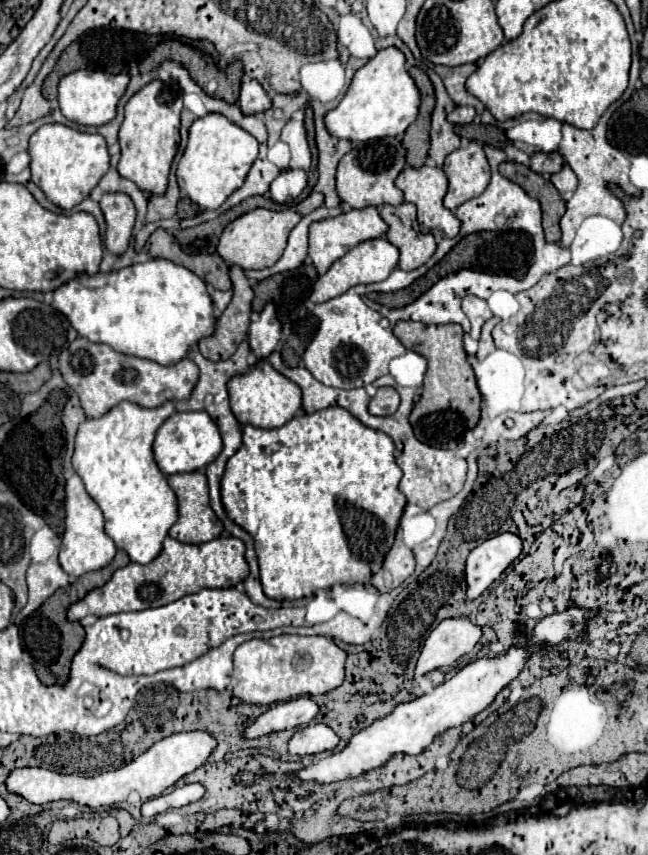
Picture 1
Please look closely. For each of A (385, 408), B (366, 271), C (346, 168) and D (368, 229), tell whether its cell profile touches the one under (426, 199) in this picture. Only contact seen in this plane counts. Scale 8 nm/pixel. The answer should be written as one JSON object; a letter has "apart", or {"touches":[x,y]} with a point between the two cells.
{"A":"apart","B":"apart","C":{"touches":[397,185]},"D":"apart"}

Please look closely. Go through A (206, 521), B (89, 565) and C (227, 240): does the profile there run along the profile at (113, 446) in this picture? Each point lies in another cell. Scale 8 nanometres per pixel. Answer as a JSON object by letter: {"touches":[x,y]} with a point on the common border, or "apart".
{"A":{"touches":[177,504]},"B":{"touches":[100,509]},"C":"apart"}

